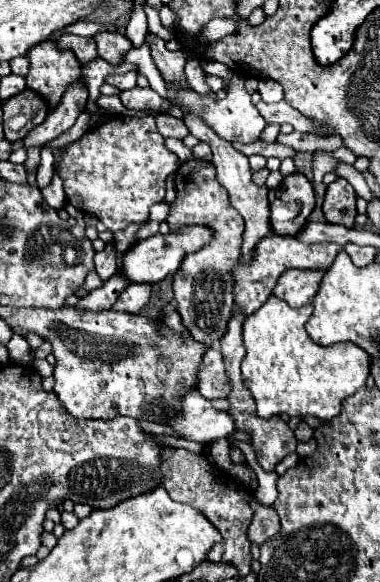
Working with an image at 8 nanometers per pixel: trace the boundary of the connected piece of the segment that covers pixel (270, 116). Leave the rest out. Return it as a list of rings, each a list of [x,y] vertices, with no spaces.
[[[285,99],[277,101],[273,105],[267,105],[263,101],[257,103],[257,109],[261,115],[265,115],[267,123],[291,123],[301,133],[315,133],[315,135],[329,135],[329,129],[325,125],[315,125],[311,119],[303,117],[295,107],[291,107]]]

